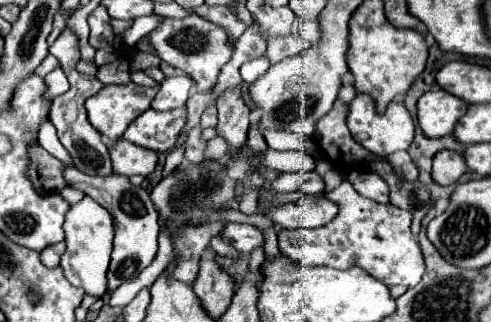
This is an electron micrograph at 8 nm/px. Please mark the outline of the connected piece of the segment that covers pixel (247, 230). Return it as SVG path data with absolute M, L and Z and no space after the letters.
M227 222L225 230L221 232L225 240L229 240L239 252L253 252L255 248L263 246L265 236L263 230L253 226L253 224L237 224L237 222Z

